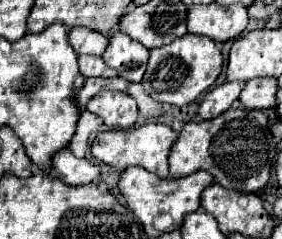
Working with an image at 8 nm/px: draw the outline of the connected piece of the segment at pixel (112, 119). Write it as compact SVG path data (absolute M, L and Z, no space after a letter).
M99 91L87 103L87 111L101 117L111 129L131 129L137 121L135 99L121 91Z

